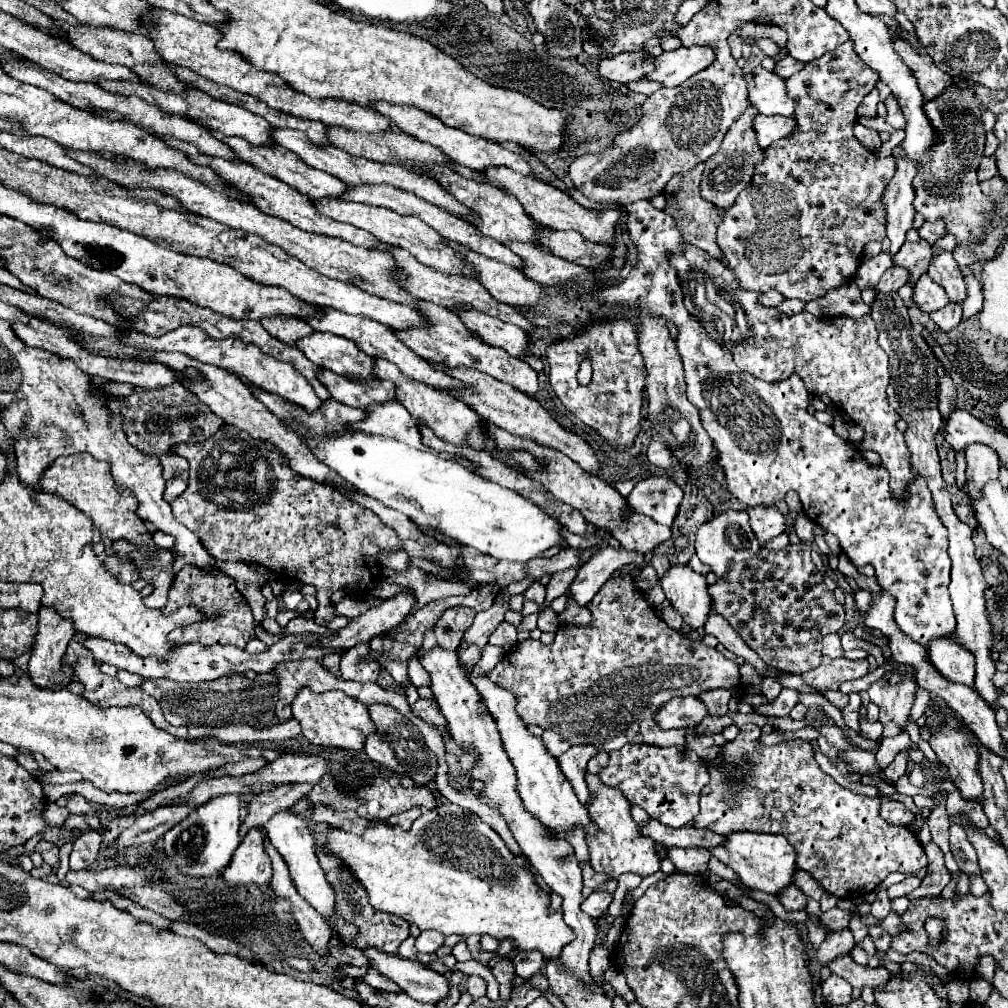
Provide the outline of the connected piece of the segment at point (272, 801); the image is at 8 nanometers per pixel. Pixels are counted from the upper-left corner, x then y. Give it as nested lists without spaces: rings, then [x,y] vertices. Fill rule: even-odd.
[[[288,783],[288,785],[276,785],[270,791],[258,793],[248,801],[248,815],[244,817],[244,823],[240,827],[240,839],[252,829],[262,827],[268,823],[268,819],[278,811],[292,807],[300,797],[304,797],[312,787],[308,783]]]

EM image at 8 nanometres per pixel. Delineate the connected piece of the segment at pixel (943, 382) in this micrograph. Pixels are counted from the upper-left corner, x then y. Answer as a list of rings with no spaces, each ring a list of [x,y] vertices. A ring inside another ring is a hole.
[[[942,373],[942,377],[938,379],[940,383],[940,413],[944,419],[950,417],[950,413],[956,409],[956,387],[952,383],[952,379],[948,377],[948,373]]]

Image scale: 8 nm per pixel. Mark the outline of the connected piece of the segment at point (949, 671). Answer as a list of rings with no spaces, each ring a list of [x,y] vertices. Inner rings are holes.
[[[954,635],[928,643],[928,657],[948,681],[974,687],[974,655],[960,647]]]

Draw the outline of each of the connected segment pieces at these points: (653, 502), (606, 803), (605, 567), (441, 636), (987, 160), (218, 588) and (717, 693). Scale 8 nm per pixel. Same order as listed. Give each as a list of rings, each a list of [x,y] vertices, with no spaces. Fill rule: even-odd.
[[[648,477],[640,481],[626,497],[628,505],[654,521],[672,527],[682,501],[682,489],[668,477]]]
[[[586,773],[586,785],[590,789],[588,815],[598,827],[596,835],[586,837],[586,845],[590,851],[590,863],[594,871],[608,873],[614,879],[618,879],[626,871],[638,873],[642,877],[656,873],[660,869],[660,857],[654,851],[656,843],[638,831],[638,825],[630,817],[630,803],[628,799],[624,799],[622,791],[616,787],[604,785],[600,777],[592,773]]]
[[[606,547],[590,557],[590,561],[578,571],[576,579],[570,585],[572,597],[584,607],[600,591],[600,587],[612,577],[612,573],[624,565],[642,565],[644,555],[628,549]]]
[[[468,607],[446,609],[440,615],[440,619],[434,623],[434,635],[436,635],[438,645],[442,649],[456,651],[458,645],[460,645],[460,641],[462,641],[462,635],[472,625],[474,615],[476,615],[476,611],[468,609]]]
[[[982,157],[982,163],[980,163],[980,169],[978,169],[978,179],[984,181],[984,179],[990,179],[998,173],[996,169],[996,157]]]
[[[186,565],[182,571],[176,575],[174,585],[168,591],[168,605],[164,613],[176,611],[182,605],[196,605],[204,609],[206,617],[204,621],[176,629],[168,635],[174,643],[202,643],[202,645],[236,645],[240,649],[246,647],[250,639],[254,639],[254,625],[252,625],[252,611],[248,603],[240,603],[244,599],[238,589],[236,581],[228,575],[208,575],[208,571],[200,571],[200,567]]]
[[[714,689],[714,691],[702,693],[702,701],[708,707],[708,715],[726,715],[730,699],[732,699],[732,693],[726,689]]]

